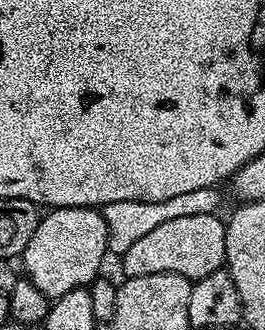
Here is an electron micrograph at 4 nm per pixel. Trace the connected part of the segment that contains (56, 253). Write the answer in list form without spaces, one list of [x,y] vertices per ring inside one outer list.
[[[73,205],[67,209],[51,208],[50,213],[39,220],[28,247],[24,247],[20,258],[25,276],[44,291],[44,295],[57,299],[68,295],[68,291],[87,288],[99,276],[102,260],[108,257],[108,227],[101,212],[94,207]]]

